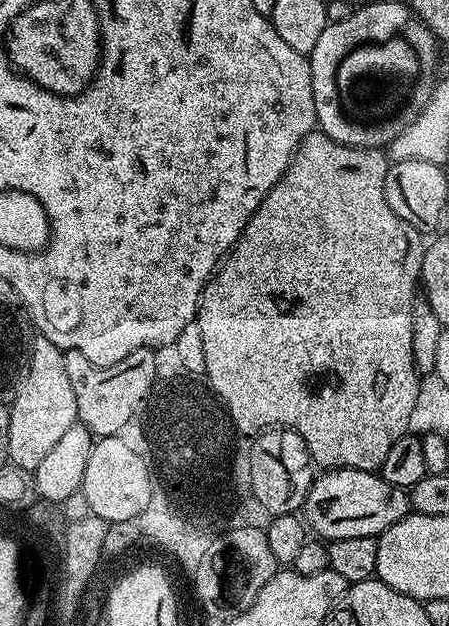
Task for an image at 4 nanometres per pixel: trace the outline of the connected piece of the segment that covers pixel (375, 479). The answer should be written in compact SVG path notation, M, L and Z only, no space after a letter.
M331 469L314 480L305 497L303 517L308 528L326 542L356 537L381 536L389 525L399 523L411 512L408 492L394 489L376 472L367 469Z

